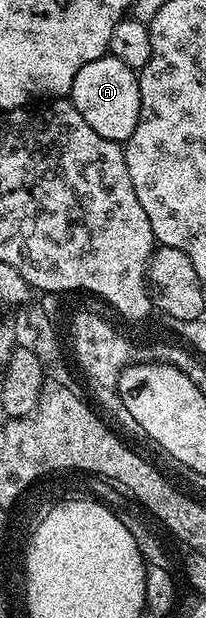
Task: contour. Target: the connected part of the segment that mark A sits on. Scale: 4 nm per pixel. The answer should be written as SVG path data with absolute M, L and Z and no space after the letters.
M112 56L96 58L91 60L91 64L83 64L83 68L79 68L71 101L79 116L83 116L83 120L87 120L87 124L91 124L99 136L124 144L135 132L141 111L137 75L138 71L127 68L123 60Z

